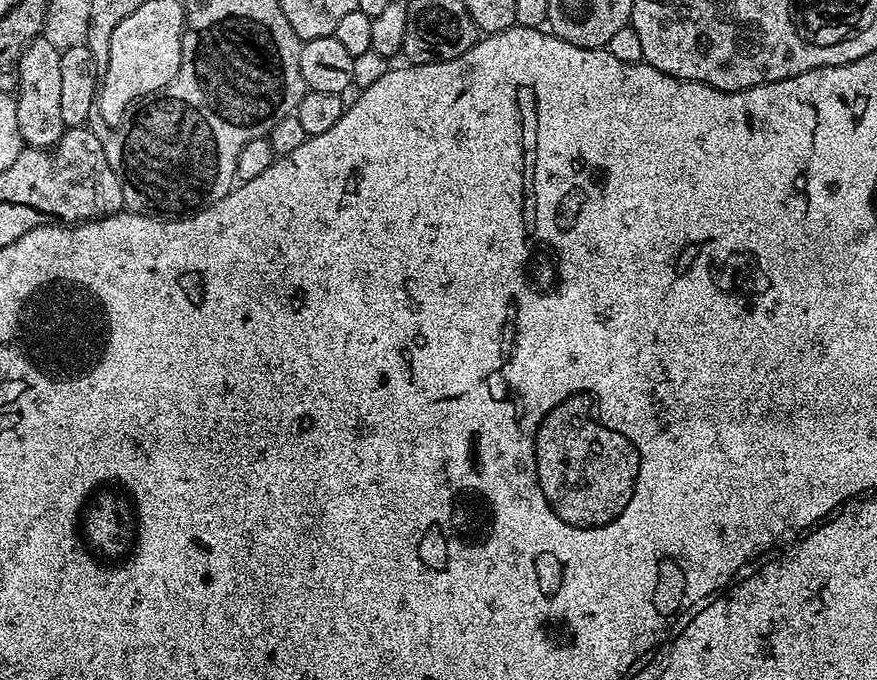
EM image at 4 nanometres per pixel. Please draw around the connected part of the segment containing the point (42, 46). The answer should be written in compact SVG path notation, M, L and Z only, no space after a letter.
M43 38L29 41L16 66L17 84L14 91L18 110L20 139L30 148L51 149L64 137L66 126L60 109L62 87L61 51Z

